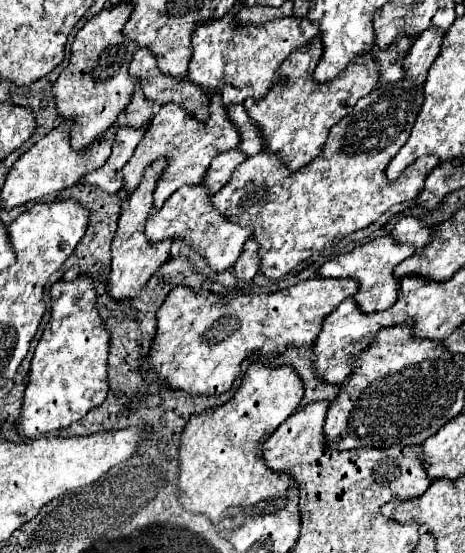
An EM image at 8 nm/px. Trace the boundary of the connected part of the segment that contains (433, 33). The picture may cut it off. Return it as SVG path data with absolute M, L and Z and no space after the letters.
M428 28L416 38L416 42L412 44L412 48L404 60L404 70L406 70L408 78L412 78L416 82L426 80L426 74L428 74L432 62L440 54L442 38L444 38L444 30L440 30L440 28Z

